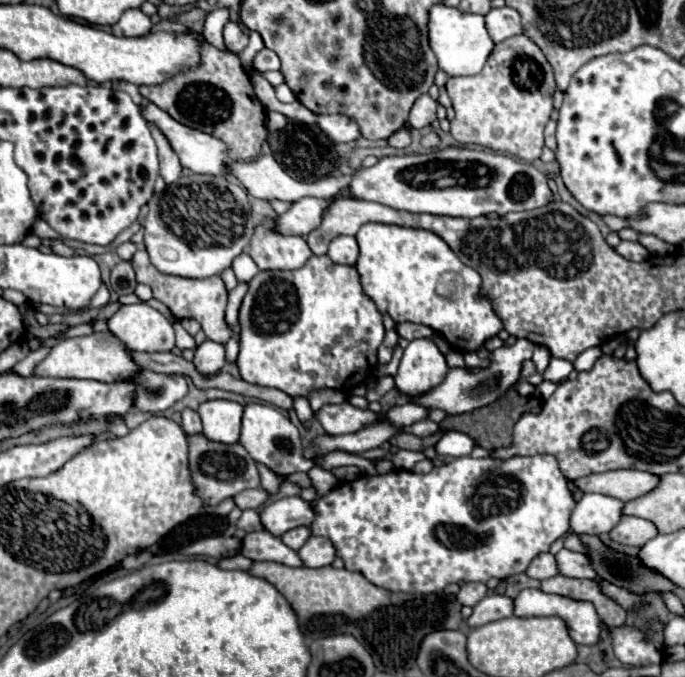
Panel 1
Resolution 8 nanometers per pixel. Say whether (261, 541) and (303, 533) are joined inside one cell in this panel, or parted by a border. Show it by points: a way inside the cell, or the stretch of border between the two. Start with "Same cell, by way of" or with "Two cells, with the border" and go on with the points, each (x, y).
Two cells, with the border (281, 538), (282, 542), (284, 542), (284, 544), (286, 544), (288, 548), (297, 551)

